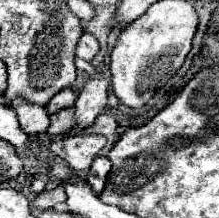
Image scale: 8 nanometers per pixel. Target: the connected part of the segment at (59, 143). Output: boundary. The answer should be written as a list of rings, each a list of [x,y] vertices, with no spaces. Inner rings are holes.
[[[71,134],[67,138],[59,138],[51,144],[51,152],[59,158],[63,158],[73,170],[85,172],[93,158],[105,148],[107,140],[99,134]]]

